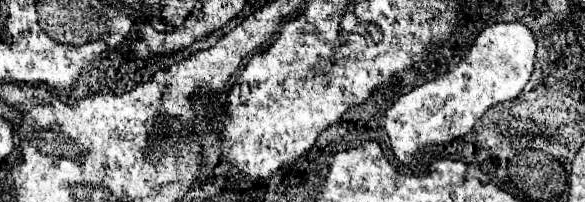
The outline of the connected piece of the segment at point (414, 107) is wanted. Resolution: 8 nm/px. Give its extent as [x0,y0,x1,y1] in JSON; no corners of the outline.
[384,22,536,164]

